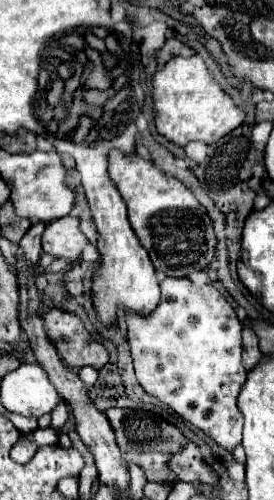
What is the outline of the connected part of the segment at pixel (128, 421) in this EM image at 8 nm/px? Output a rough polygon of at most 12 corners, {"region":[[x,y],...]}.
{"region":[[135,408],[105,414],[123,462],[147,482],[177,484],[169,456],[187,438],[159,414]]}

